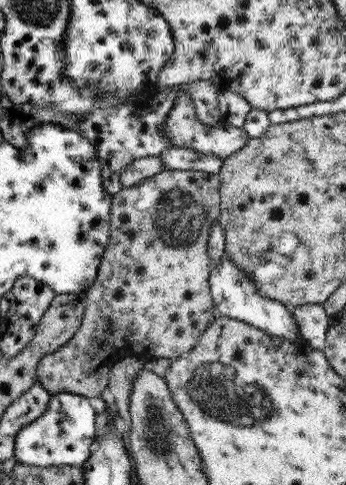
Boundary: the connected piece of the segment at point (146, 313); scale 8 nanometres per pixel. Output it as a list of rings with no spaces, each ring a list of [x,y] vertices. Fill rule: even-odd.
[[[165,169],[111,196],[108,244],[95,279],[83,295],[82,323],[63,347],[37,361],[35,381],[50,395],[68,392],[96,403],[107,395],[108,373],[116,361],[131,356],[144,360],[180,357],[192,350],[215,309],[209,292],[207,240],[212,225],[219,220],[217,174]]]

